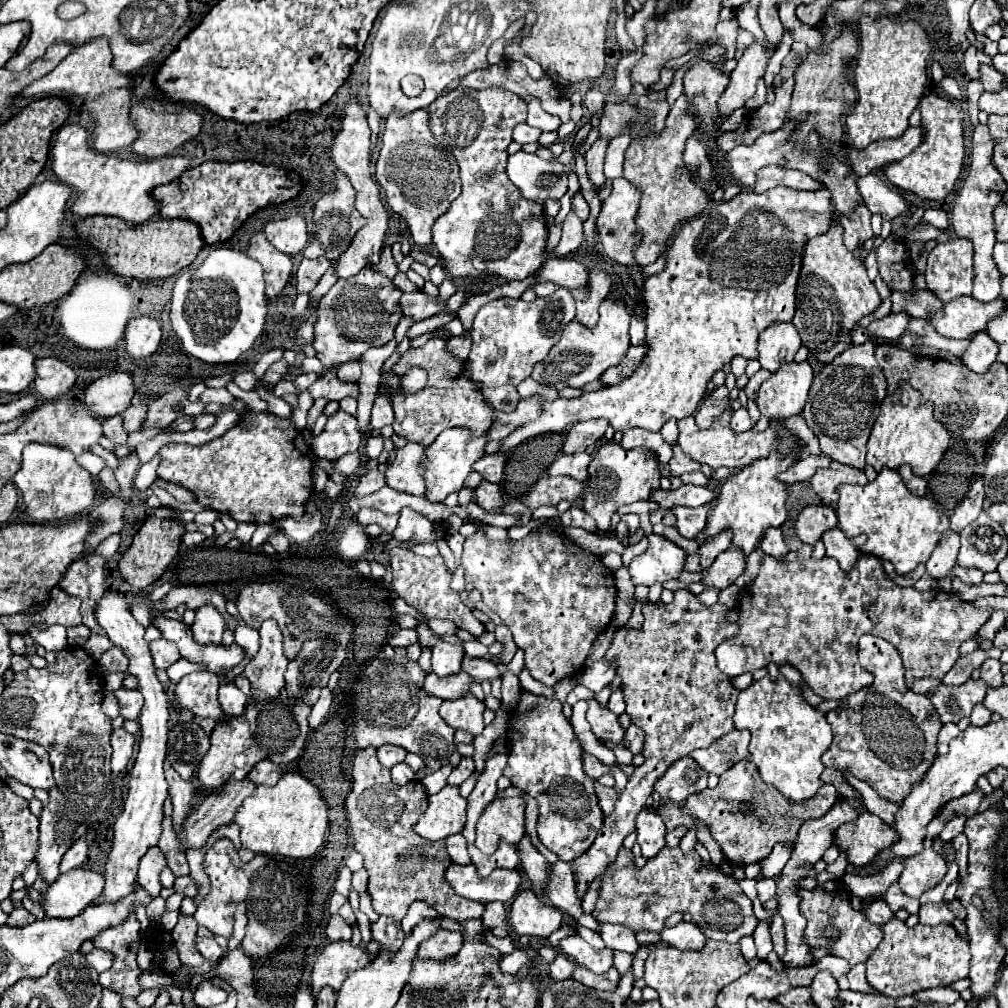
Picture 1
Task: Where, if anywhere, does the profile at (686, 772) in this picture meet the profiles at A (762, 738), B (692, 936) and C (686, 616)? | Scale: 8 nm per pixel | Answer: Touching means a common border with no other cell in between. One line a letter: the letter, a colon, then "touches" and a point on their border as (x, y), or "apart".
A: apart
B: apart
C: touches (667, 770)

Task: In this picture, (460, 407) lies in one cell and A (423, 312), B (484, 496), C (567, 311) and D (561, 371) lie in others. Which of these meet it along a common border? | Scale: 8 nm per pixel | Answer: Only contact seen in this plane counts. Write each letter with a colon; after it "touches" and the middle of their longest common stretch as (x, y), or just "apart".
A: apart
B: apart
C: touches (469, 377)
D: apart

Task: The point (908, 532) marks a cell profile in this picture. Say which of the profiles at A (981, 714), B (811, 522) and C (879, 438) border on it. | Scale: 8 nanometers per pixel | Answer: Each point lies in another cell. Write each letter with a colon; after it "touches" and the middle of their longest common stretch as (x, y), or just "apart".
A: apart
B: touches (835, 514)
C: touches (887, 468)

